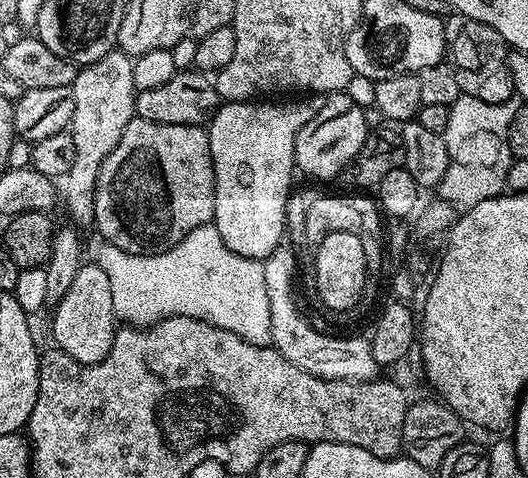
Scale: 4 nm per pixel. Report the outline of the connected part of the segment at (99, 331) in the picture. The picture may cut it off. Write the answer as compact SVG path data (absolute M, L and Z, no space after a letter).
M86 262L80 270L76 270L76 279L68 294L60 298L53 312L50 328L58 343L55 344L57 351L68 354L81 364L99 364L106 357L114 341L116 317L112 306L112 289L108 287L108 274L100 270L98 263Z

